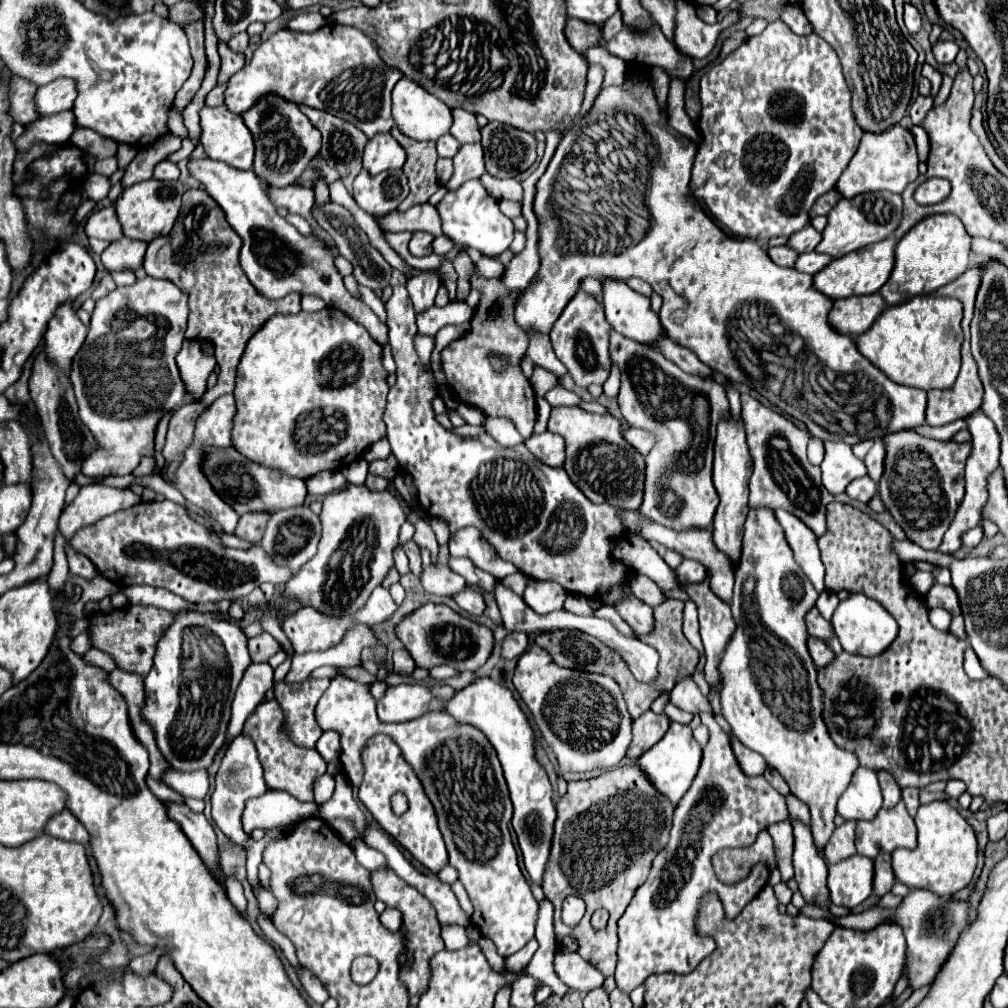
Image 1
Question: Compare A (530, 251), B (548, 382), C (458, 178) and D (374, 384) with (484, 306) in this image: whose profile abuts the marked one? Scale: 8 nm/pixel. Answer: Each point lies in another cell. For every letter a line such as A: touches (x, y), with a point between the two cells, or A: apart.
A: touches (507, 287)
B: touches (532, 388)
C: apart
D: apart

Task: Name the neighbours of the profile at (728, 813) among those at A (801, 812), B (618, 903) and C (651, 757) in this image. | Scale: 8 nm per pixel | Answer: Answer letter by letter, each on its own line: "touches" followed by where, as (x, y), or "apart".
A: touches (786, 806)
B: touches (651, 863)
C: touches (694, 776)

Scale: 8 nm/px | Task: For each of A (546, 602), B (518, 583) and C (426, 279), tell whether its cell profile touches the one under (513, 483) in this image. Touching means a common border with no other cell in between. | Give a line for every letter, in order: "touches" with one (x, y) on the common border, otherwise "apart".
A: touches (549, 581)
B: touches (523, 573)
C: touches (410, 299)

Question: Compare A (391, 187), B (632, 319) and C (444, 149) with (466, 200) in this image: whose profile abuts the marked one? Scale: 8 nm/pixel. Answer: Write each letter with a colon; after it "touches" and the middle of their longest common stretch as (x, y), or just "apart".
A: apart
B: apart
C: apart

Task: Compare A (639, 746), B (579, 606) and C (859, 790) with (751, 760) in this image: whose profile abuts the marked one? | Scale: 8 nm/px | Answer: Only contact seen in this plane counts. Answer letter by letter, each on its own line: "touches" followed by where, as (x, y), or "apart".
A: apart
B: apart
C: apart

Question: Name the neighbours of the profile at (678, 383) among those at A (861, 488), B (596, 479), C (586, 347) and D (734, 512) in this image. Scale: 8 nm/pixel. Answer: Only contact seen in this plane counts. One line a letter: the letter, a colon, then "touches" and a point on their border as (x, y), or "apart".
A: apart
B: touches (643, 483)
C: touches (608, 348)
D: touches (712, 470)

